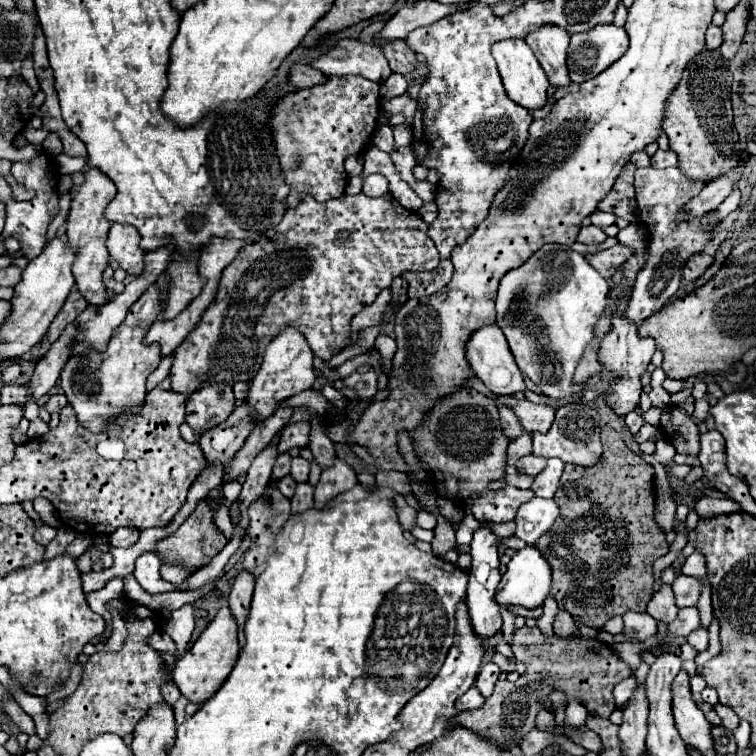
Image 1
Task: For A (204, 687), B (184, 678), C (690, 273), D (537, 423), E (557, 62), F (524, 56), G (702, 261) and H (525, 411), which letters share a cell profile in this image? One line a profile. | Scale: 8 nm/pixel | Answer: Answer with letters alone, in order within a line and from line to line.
A B
C G
D H
E
F

